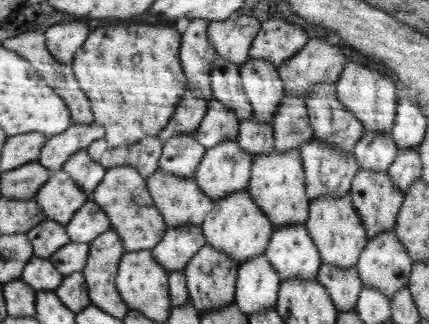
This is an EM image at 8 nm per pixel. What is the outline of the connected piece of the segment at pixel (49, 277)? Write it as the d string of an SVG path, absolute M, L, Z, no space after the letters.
M36 256L25 266L20 278L36 292L56 290L64 281L64 276L50 259Z

